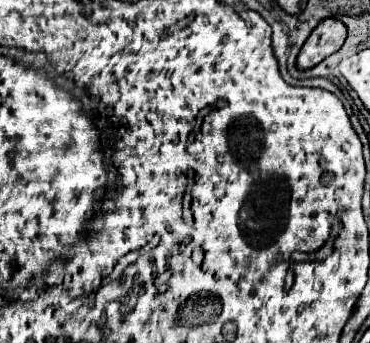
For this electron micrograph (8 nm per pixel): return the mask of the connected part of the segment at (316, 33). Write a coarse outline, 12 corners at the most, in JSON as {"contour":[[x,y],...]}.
{"contour":[[323,19],[297,57],[299,71],[339,51],[347,29]]}

